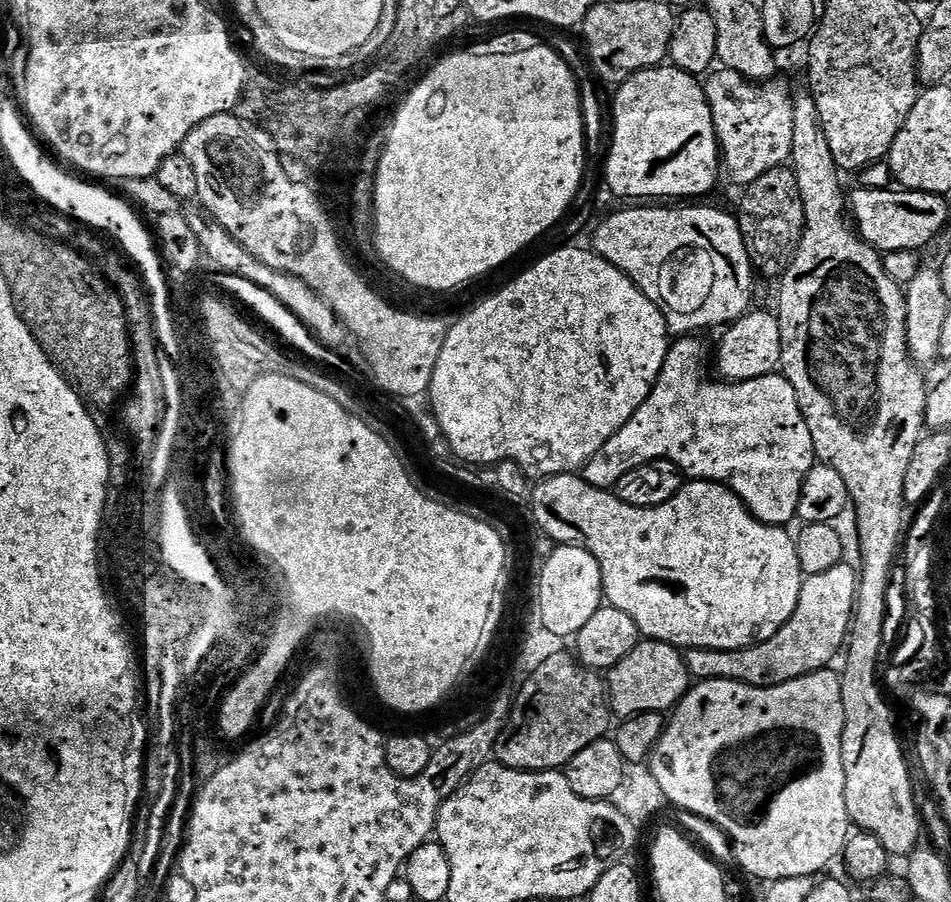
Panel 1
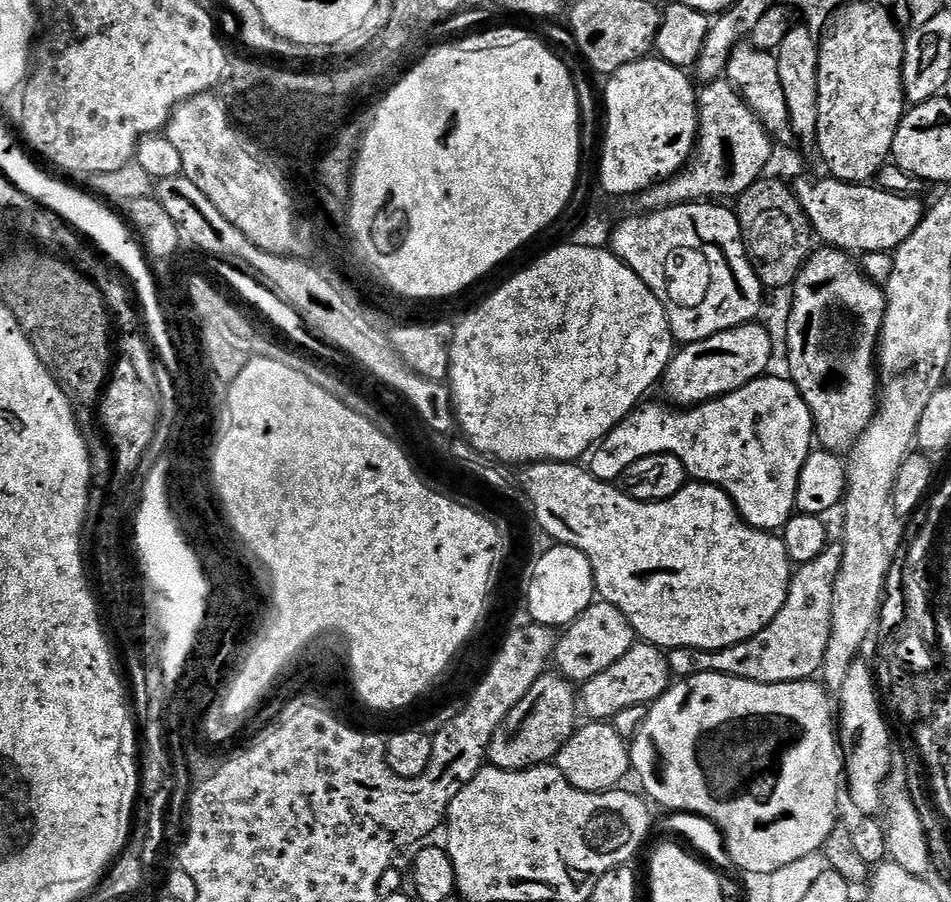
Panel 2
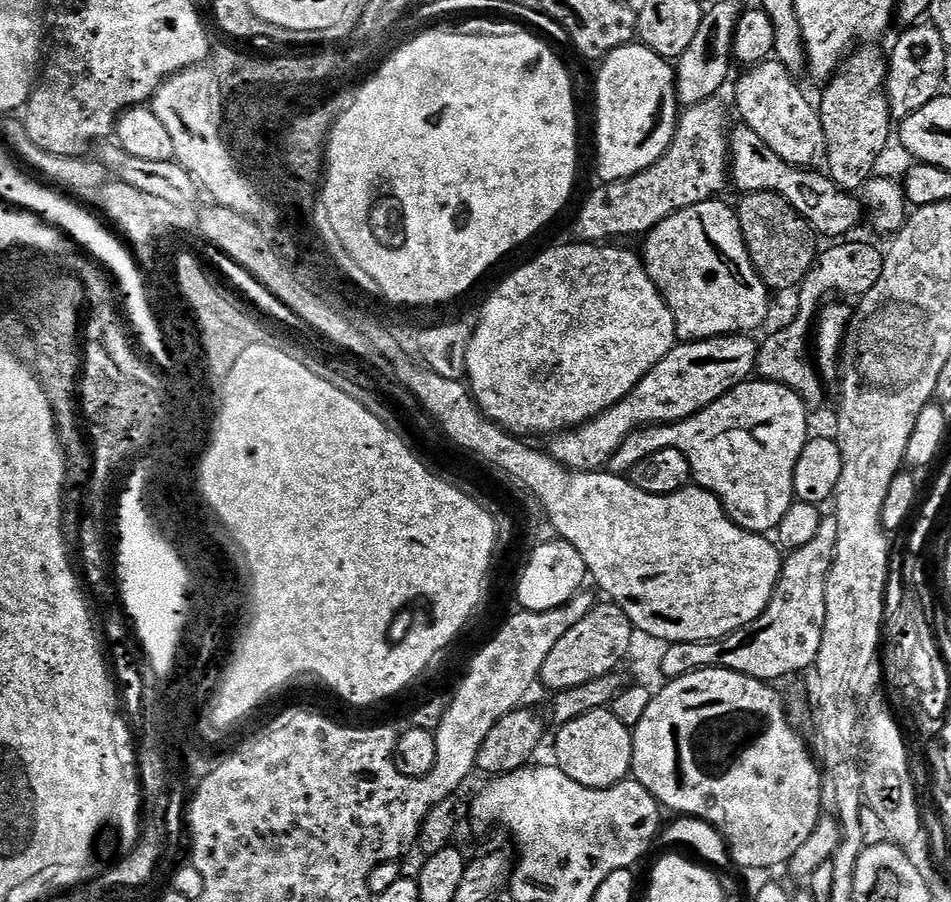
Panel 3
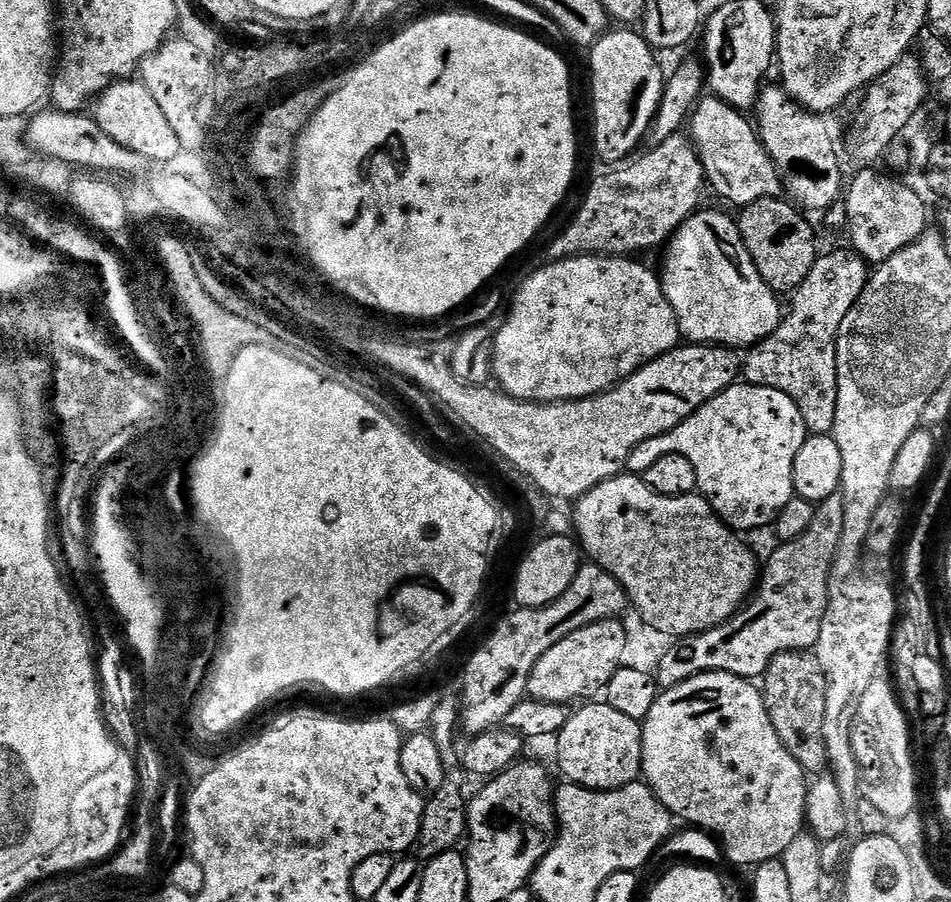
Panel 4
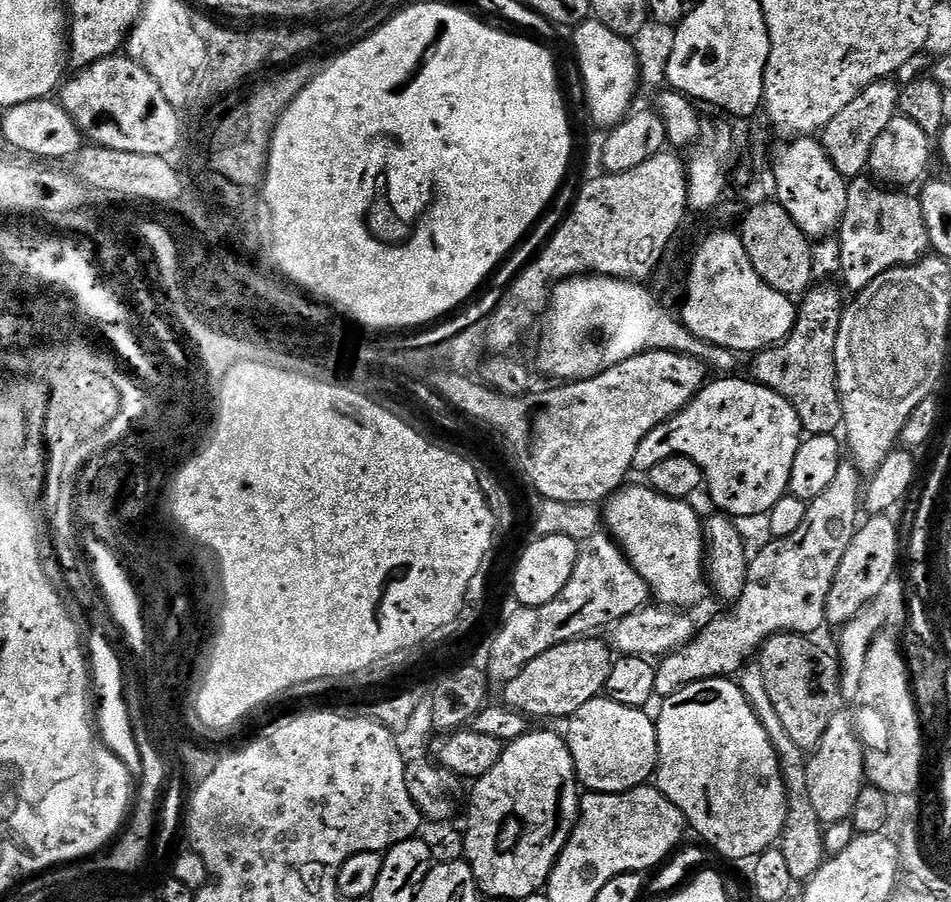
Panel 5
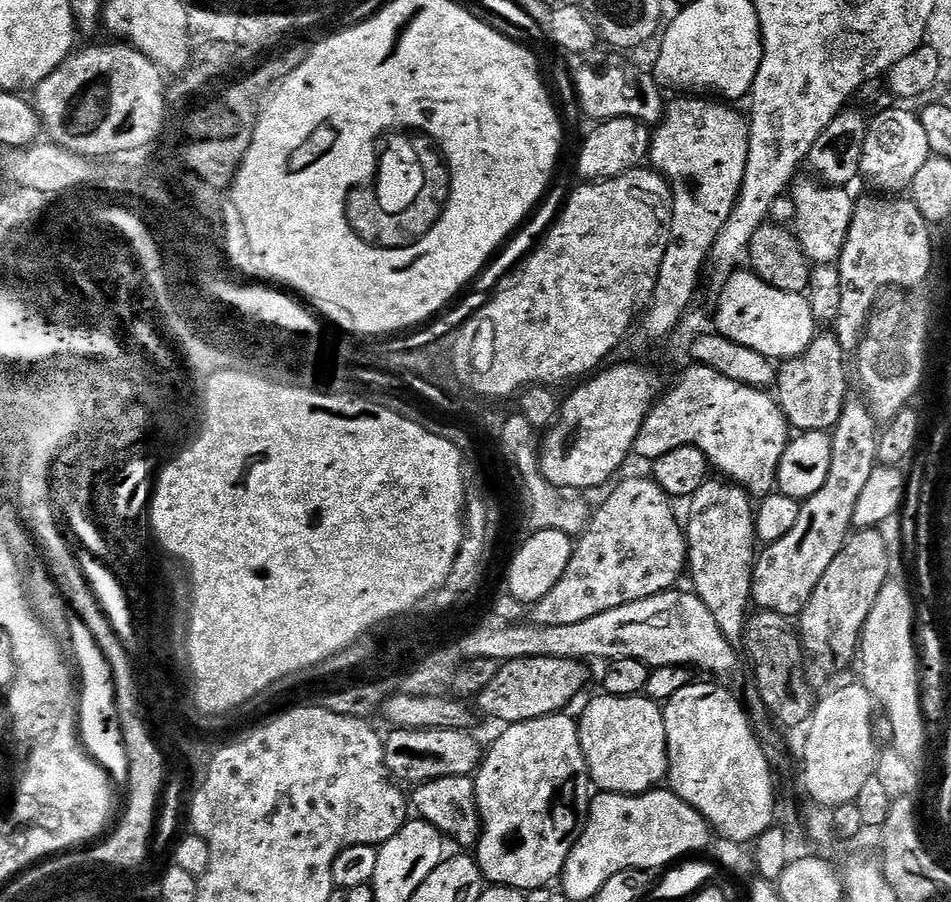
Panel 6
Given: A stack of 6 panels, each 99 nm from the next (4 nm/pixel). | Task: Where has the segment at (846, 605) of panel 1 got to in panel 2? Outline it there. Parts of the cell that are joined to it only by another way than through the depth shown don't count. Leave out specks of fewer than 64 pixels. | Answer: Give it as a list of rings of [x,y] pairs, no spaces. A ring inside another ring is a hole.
[[[832,542],[810,562],[799,565],[793,571],[782,610],[778,610],[774,622],[754,634],[754,638],[713,652],[697,648],[671,649],[667,658],[673,677],[717,672],[723,676],[733,676],[759,684],[789,684],[795,680],[813,679],[823,669],[826,646],[830,646],[834,586],[843,557],[843,543]]]

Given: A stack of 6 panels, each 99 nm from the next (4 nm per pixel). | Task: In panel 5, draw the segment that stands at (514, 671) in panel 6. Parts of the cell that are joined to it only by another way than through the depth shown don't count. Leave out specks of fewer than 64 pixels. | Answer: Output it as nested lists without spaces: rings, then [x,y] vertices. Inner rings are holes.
[[[581,638],[579,640],[563,640],[558,646],[538,654],[534,662],[530,662],[518,674],[516,678],[510,678],[508,684],[503,685],[504,692],[503,703],[515,712],[520,712],[522,716],[534,718],[537,716],[540,720],[560,720],[563,721],[569,716],[573,716],[586,702],[596,699],[603,693],[606,686],[606,678],[610,678],[614,652],[607,643],[604,644],[600,638]]]

